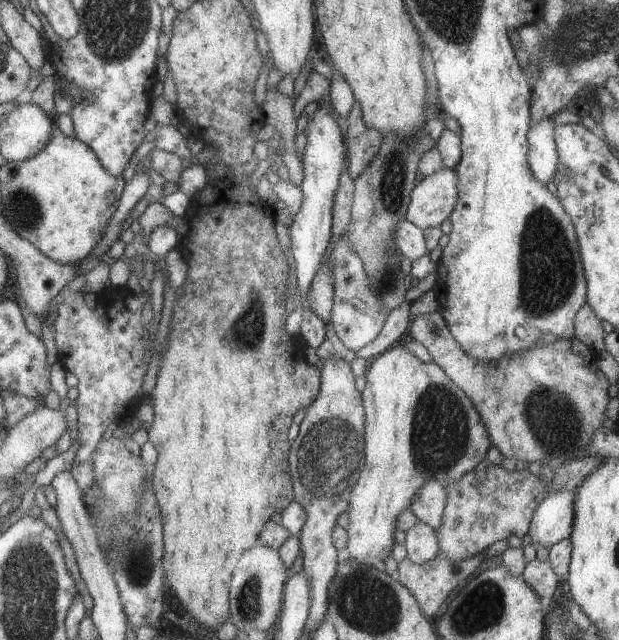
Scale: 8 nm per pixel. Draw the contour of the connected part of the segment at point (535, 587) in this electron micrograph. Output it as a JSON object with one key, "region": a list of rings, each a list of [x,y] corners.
{"region":[[[533,559],[526,562],[523,572],[523,580],[525,584],[531,587],[531,590],[539,596],[539,598],[551,598],[556,589],[561,585],[560,580],[553,570],[551,564],[547,560]]]}

